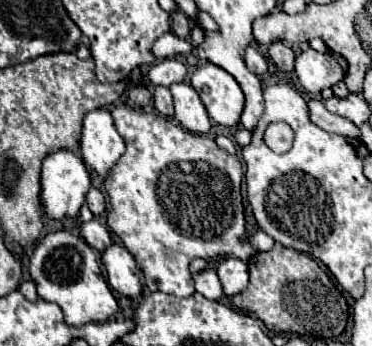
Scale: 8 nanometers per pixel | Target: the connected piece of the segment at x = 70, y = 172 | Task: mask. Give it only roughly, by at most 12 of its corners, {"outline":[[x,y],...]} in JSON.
{"outline":[[68,149],[42,163],[50,219],[76,217],[90,189],[84,159]]}

